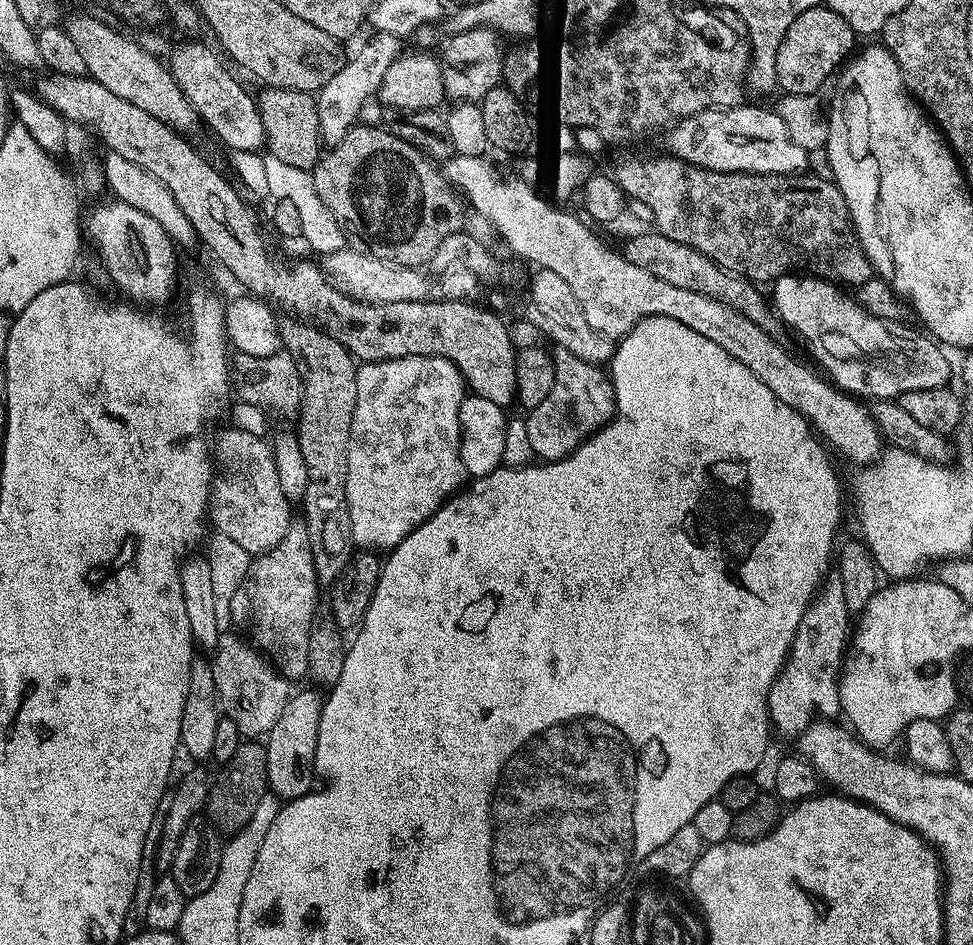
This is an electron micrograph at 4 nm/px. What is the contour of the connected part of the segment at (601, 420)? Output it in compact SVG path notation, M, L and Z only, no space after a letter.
M559 347L554 352L554 363L556 373L553 385L550 386L550 394L546 394L546 398L542 398L542 402L538 402L538 406L531 409L526 416L532 455L544 462L560 460L563 456L573 452L596 429L603 428L616 415L616 395L612 389L609 373L603 367L590 362L582 362L582 358L575 357L569 350Z

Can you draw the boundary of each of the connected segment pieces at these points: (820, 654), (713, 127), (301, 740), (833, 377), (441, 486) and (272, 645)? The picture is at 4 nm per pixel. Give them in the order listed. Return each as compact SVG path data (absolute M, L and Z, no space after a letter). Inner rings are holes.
M829 575L820 585L820 591L808 603L808 609L802 614L802 620L798 622L798 630L788 650L788 659L785 660L783 670L777 674L776 681L768 692L768 718L775 735L777 732L780 736L799 737L800 733L807 730L817 717L836 718L836 715L842 712L840 674L842 661L850 644L850 620L848 624L848 619L850 619L850 613L844 601L839 575Z
M743 102L735 108L707 108L701 112L695 112L693 116L684 116L677 120L675 124L667 129L668 148L667 151L671 155L679 157L680 160L685 160L687 164L697 164L700 168L705 168L711 172L757 172L759 176L794 176L805 171L804 168L810 160L810 154L802 147L798 146L798 142L794 142L794 138L790 138L790 130L786 130L786 122L782 122L782 118L771 107L759 108L756 104Z
M293 691L285 702L285 708L267 732L266 774L271 795L279 796L287 802L304 796L313 787L316 743L318 742L318 722L322 707L321 693Z
M789 274L776 277L771 288L770 307L778 317L779 323L783 327L785 324L790 331L800 335L801 342L817 360L815 363L822 369L823 375L840 391L857 398L898 398L910 390L942 388L949 383L946 358L939 352L935 339L929 338L923 331L920 333L907 328L900 320L883 320L870 314L861 306L859 299L852 297L851 300L844 293L847 291L843 287L811 274Z
M407 356L397 360L373 360L364 362L356 368L356 401L352 411L352 424L348 428L348 443L346 445L346 467L344 470L344 507L346 509L346 527L350 533L353 545L364 550L391 550L398 542L405 540L422 522L430 519L449 496L455 496L461 491L466 473L463 464L448 456L455 457L458 452L458 435L460 432L460 404L466 395L466 385L453 364L441 356Z
M289 523L288 533L269 552L261 552L249 563L243 582L230 602L233 625L267 659L285 681L308 676L308 635L316 612L316 567L308 545L308 529L303 523Z

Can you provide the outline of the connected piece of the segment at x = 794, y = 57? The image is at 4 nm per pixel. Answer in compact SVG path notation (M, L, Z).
M821 6L798 14L798 18L790 22L790 30L786 30L782 46L778 46L776 83L779 91L784 94L819 93L820 87L832 75L833 79L841 65L853 55L856 43L858 37L850 22L846 22L842 14L834 14L832 8Z

